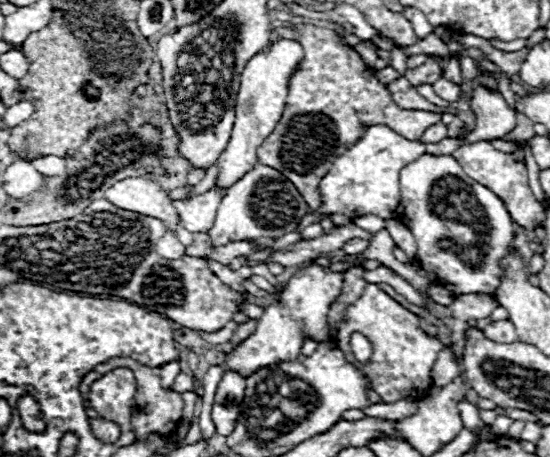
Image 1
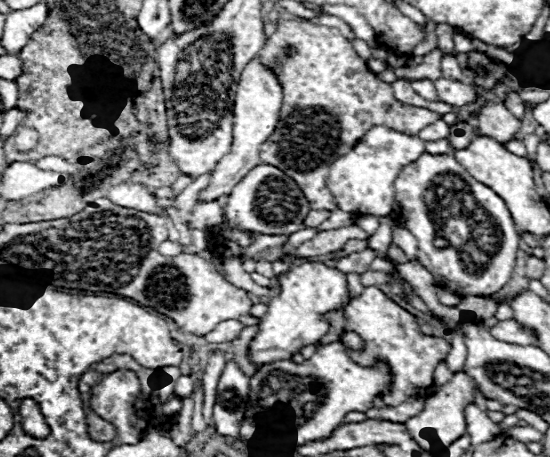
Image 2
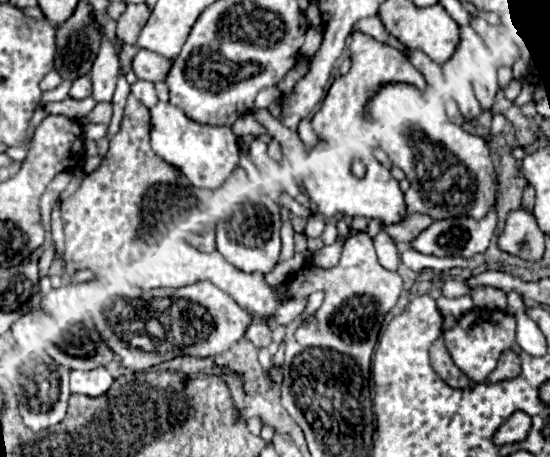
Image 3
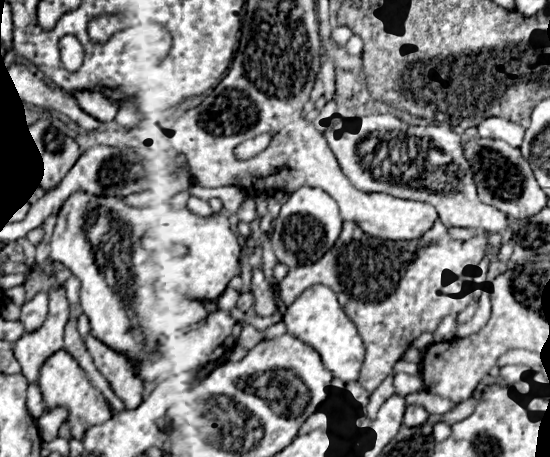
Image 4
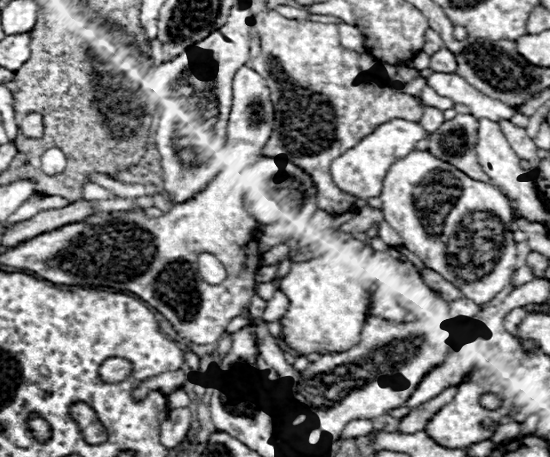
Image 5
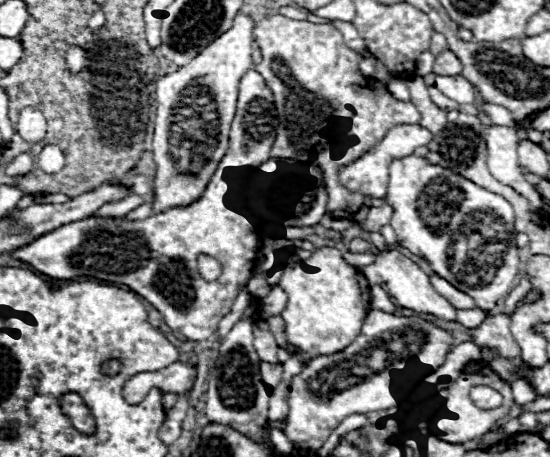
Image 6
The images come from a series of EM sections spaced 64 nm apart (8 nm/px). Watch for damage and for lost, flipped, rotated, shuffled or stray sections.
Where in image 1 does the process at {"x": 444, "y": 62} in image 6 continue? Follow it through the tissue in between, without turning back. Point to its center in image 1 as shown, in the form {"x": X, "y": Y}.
{"x": 452, "y": 72}

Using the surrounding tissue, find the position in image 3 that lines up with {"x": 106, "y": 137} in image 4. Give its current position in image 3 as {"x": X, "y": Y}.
{"x": 470, "y": 268}

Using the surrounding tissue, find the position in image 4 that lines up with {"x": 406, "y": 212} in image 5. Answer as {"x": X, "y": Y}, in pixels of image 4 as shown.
{"x": 271, "y": 358}

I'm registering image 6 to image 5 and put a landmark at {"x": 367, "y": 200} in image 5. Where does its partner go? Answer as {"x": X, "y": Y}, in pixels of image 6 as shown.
{"x": 371, "y": 203}

